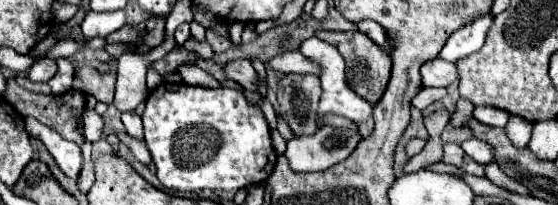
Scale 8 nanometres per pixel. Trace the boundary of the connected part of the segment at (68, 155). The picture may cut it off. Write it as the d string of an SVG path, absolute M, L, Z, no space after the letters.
M26 118L26 130L28 130L30 136L40 138L46 144L46 148L50 150L50 154L56 160L56 164L62 168L62 172L66 176L70 176L74 180L80 176L80 170L82 170L80 144L64 140L60 134L56 134L48 126L40 124L36 118Z

